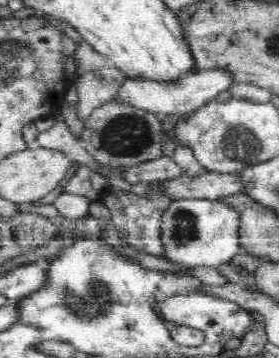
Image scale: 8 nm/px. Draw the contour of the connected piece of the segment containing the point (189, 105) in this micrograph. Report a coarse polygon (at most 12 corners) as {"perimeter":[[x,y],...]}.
{"perimeter":[[223,70],[124,80],[112,100],[162,118],[195,111],[234,83]]}

